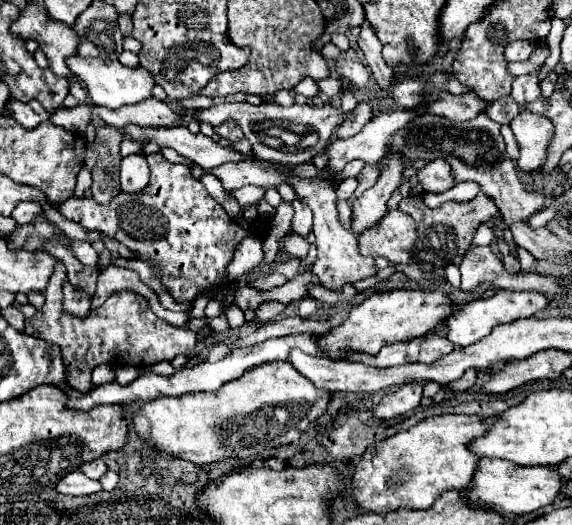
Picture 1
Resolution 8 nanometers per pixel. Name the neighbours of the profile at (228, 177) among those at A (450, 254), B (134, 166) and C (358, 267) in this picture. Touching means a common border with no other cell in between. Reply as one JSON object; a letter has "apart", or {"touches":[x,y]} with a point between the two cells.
{"A":"apart","B":"apart","C":{"touches":[318,181]}}

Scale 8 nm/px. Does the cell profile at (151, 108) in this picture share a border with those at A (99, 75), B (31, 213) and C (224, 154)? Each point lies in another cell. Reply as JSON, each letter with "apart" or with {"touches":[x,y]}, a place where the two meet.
{"A":{"touches":[124,105]},"B":"apart","C":{"touches":[152,125]}}

